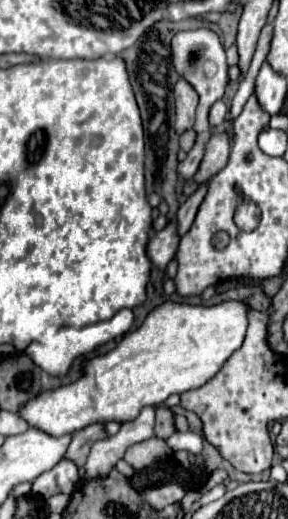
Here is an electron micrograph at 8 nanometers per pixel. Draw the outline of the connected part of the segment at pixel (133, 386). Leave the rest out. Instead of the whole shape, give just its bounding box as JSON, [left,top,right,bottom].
[19,301,247,437]

